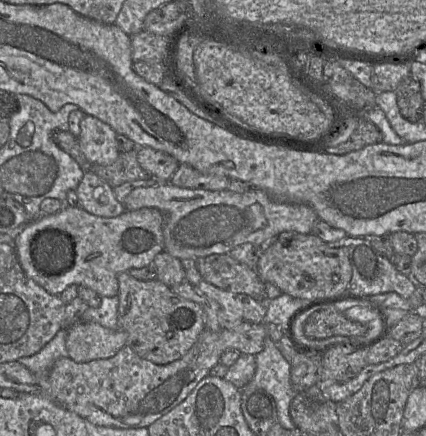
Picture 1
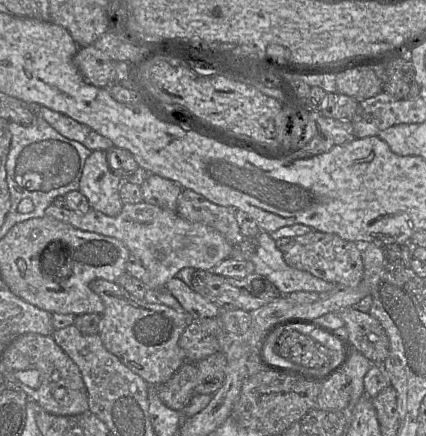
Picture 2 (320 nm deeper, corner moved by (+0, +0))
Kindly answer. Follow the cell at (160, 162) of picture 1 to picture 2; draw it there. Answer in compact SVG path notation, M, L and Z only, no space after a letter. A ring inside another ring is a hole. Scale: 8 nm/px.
M149 174L140 188L144 202L166 210L177 211L177 200L183 190L178 183Z

